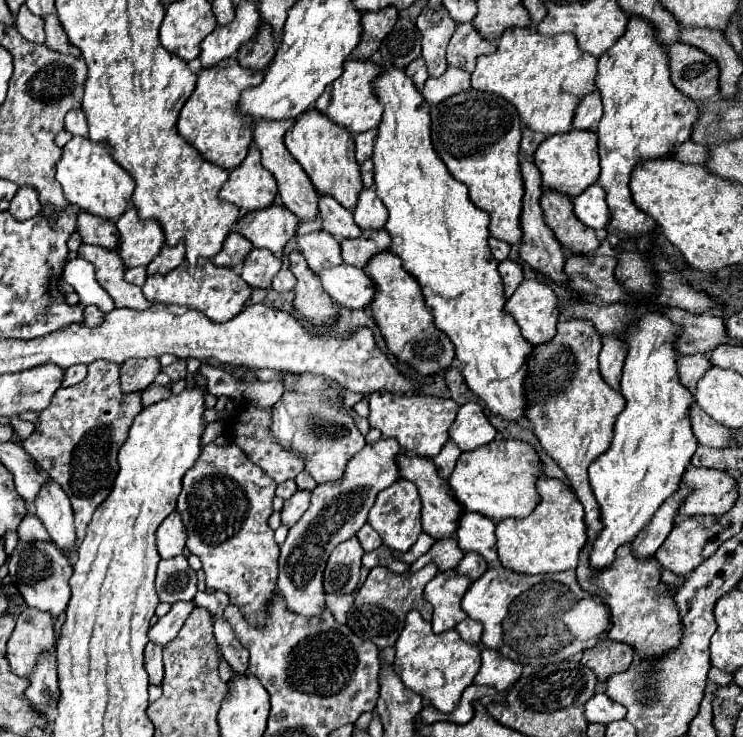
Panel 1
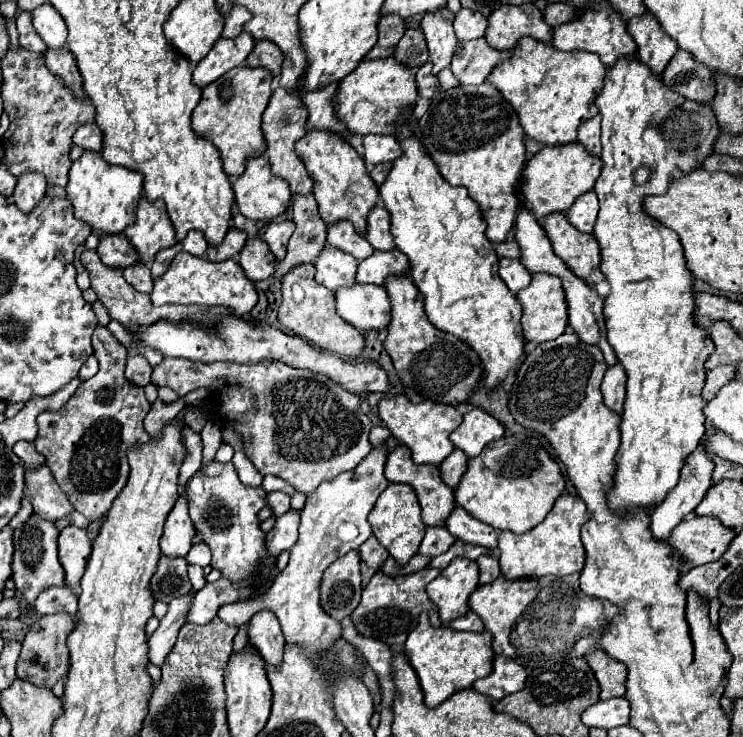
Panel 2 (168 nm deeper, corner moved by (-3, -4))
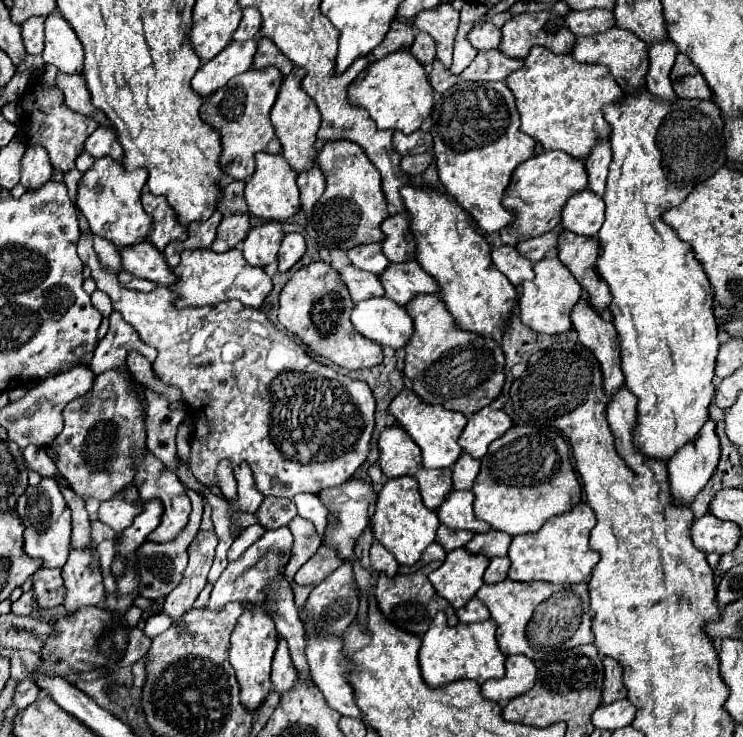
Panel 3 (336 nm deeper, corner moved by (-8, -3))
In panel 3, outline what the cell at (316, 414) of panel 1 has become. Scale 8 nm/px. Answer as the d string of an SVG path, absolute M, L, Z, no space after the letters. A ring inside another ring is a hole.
M89 230L81 232L77 252L83 264L91 268L97 288L111 298L113 308L123 314L125 322L137 330L145 344L157 348L159 356L153 368L159 378L165 384L181 388L185 412L189 418L193 416L195 424L189 468L201 484L217 486L215 468L221 460L229 460L231 466L247 462L255 478L255 488L263 496L293 498L301 492L317 494L319 490L339 486L341 482L349 480L353 472L365 462L369 454L371 432L375 428L375 398L367 382L351 380L349 376L315 362L301 350L299 344L275 328L261 310L243 306L237 300L201 308L177 308L177 294L165 286L157 286L147 294L123 288L117 280L117 274L105 270L99 264L99 258L93 250L93 234Z

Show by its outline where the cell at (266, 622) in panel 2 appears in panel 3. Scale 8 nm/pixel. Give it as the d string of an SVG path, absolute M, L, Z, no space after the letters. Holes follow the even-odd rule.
M279 638L279 646L275 650L273 666L271 666L271 684L273 684L273 690L281 696L281 694L293 690L295 682L297 682L297 672L293 670L287 644L285 644L283 638Z

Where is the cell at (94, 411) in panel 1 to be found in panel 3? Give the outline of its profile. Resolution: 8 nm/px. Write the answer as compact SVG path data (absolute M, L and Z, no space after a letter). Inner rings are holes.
M103 372L95 378L89 394L73 400L63 410L65 428L53 440L57 450L57 468L81 496L109 500L121 486L129 484L135 468L133 458L145 446L145 422L137 394L117 372Z

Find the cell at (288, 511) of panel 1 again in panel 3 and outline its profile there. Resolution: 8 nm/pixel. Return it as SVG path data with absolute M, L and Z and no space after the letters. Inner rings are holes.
M287 526L285 528L277 528L277 530L267 530L235 562L227 564L227 568L221 574L221 578L213 586L213 592L211 592L207 608L219 610L227 602L261 602L261 600L265 600L267 606L273 610L273 618L275 618L279 636L287 640L289 654L291 654L291 660L293 660L293 666L295 666L297 674L301 676L301 680L311 684L309 664L307 664L307 658L305 658L303 624L301 624L299 612L297 612L297 608L293 604L291 586L289 586L289 582L283 576L283 566L289 562L291 546L293 546L293 534L291 534L291 530Z

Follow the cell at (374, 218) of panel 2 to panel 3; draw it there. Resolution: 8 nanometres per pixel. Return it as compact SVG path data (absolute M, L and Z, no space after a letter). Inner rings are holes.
M405 214L389 216L383 222L383 252L391 262L409 262L415 260L415 238L409 230L409 222Z

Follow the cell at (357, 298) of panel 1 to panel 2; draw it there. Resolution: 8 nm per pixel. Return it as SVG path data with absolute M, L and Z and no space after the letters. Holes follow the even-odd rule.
M354 283L334 293L338 315L358 331L386 329L390 323L390 299L384 287Z

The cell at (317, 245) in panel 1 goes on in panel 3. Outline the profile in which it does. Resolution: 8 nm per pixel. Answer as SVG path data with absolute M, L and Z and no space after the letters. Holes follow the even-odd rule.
M345 266L343 270L339 270L339 276L345 282L345 286L349 288L353 302L361 302L361 300L375 298L375 296L385 296L379 276L357 270L355 266Z

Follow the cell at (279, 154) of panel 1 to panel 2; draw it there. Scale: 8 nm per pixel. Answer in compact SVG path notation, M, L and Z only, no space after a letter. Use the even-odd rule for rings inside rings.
M278 87L272 97L270 103L262 115L262 133L266 139L266 155L270 159L270 169L276 177L284 179L286 183L290 183L290 193L294 195L310 195L312 193L312 179L308 175L308 171L304 171L304 163L298 159L298 155L294 153L294 141L298 141L306 129L304 123L308 119L308 109L302 103L300 95L290 93L282 87Z

